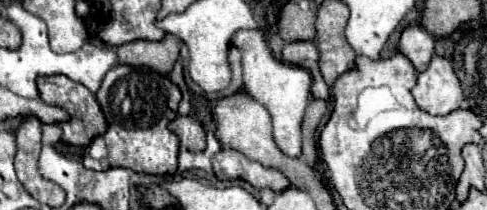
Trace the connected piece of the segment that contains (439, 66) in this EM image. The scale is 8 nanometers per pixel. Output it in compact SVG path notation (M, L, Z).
M433 56L429 68L419 74L413 98L417 106L429 114L449 114L459 110L463 104L463 92L451 62Z

